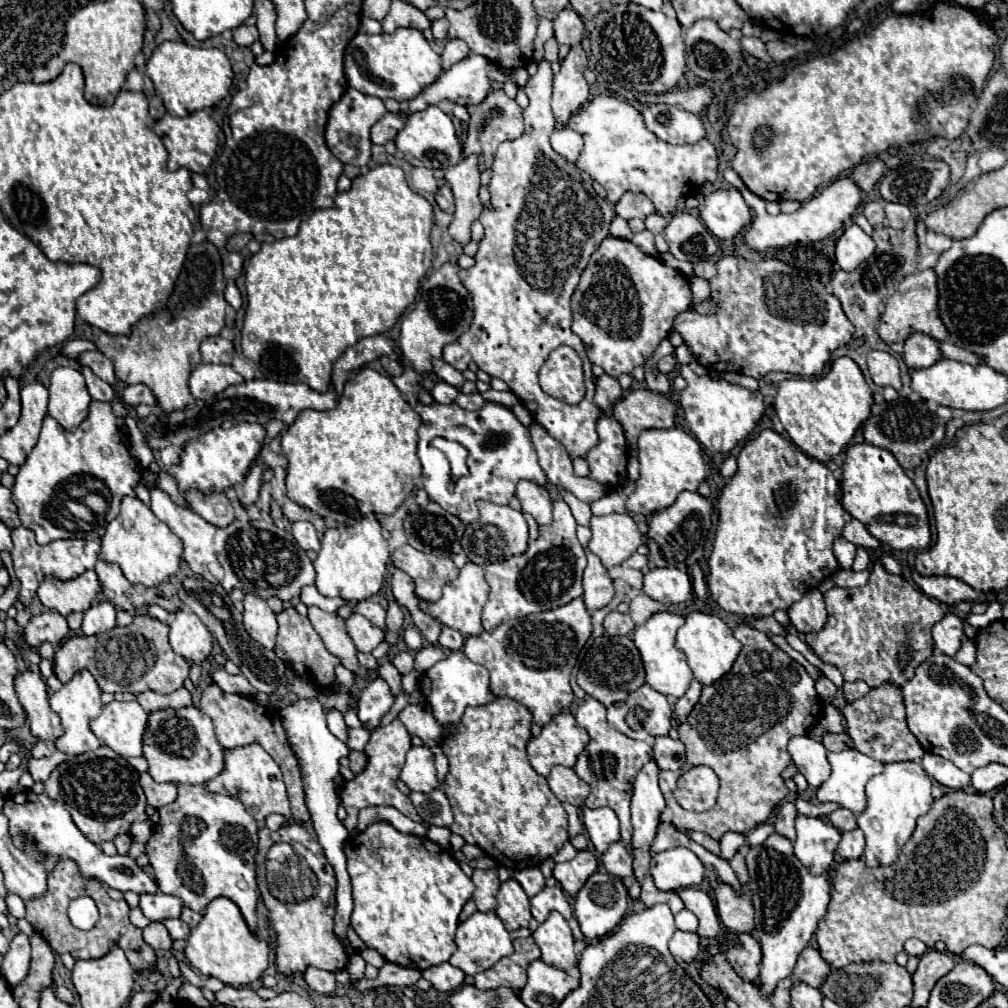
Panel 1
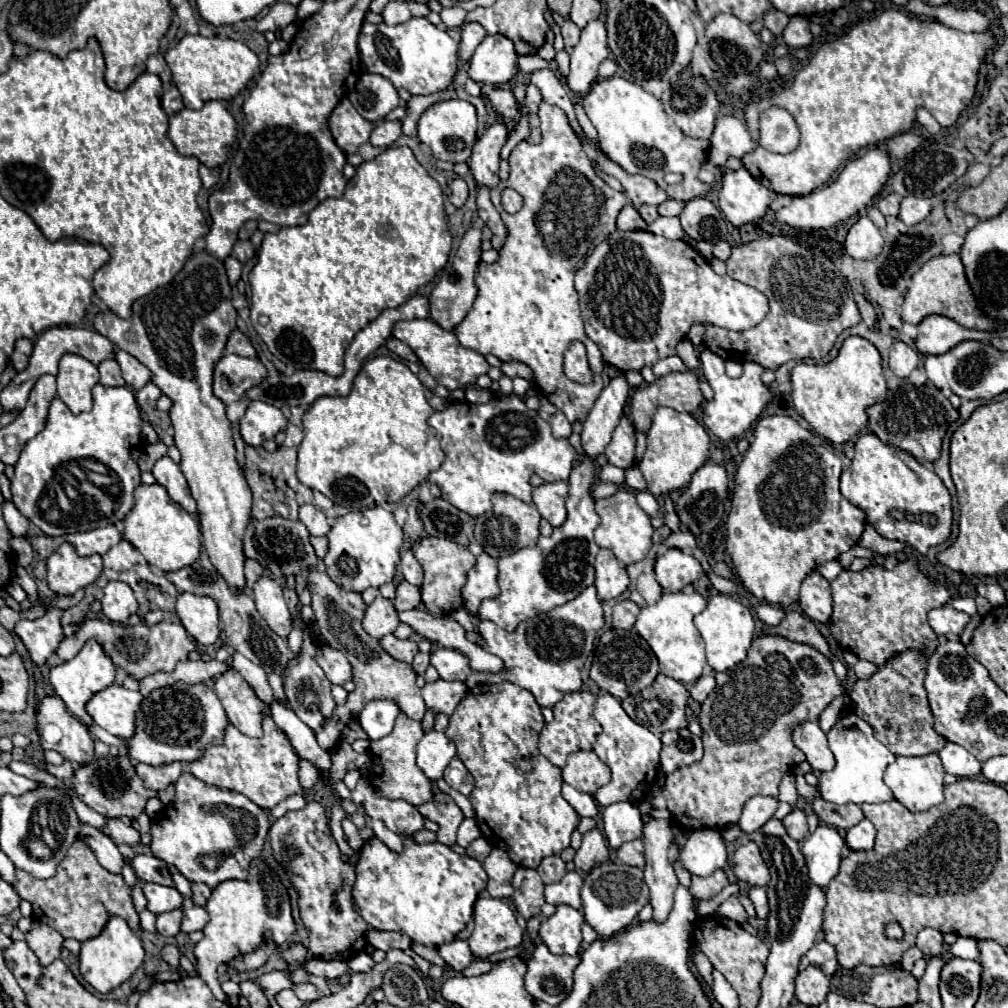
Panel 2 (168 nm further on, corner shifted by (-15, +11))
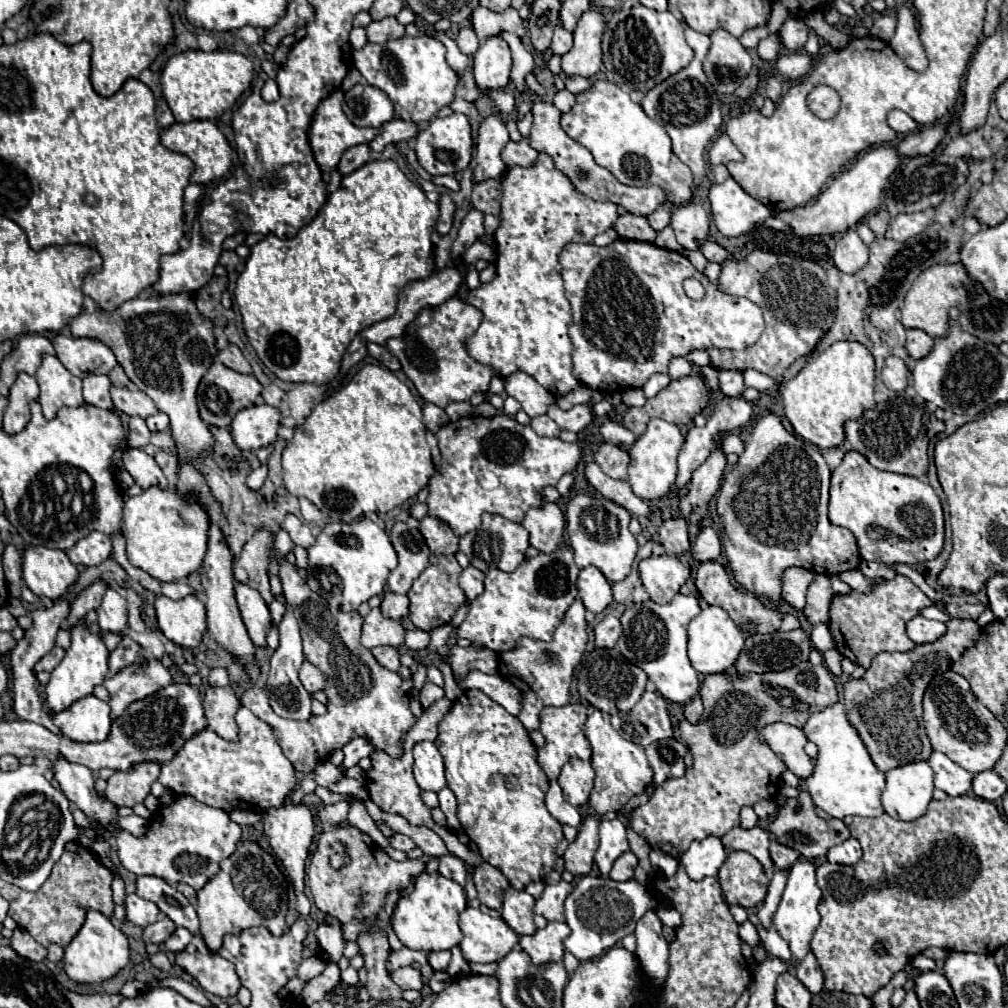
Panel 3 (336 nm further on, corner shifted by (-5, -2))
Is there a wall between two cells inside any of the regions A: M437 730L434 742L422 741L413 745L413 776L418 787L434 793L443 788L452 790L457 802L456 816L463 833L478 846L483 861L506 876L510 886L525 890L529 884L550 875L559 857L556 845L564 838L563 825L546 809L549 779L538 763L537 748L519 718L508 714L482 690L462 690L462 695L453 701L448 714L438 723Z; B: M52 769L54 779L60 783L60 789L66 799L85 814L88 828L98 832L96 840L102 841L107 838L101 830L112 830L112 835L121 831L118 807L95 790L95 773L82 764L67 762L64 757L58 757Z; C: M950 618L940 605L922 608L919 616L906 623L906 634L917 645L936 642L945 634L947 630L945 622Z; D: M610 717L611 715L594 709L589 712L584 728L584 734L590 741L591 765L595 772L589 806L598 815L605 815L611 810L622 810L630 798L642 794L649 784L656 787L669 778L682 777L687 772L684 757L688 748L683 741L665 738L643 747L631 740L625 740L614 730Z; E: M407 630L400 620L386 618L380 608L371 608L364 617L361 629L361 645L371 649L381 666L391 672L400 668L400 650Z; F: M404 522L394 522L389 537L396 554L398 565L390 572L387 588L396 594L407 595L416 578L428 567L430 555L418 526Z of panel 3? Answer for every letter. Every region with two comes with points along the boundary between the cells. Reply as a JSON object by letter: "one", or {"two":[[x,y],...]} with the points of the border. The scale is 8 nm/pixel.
{"A":{"two":[[434,742],[443,761],[447,787]]},"B":"one","C":{"two":[[919,615],[921,614],[924,617],[944,622]]},"D":{"two":[[645,747],[644,753],[647,763],[652,770],[652,783]]},"E":{"two":[[371,649],[377,645],[392,645],[399,650]]},"F":"one"}

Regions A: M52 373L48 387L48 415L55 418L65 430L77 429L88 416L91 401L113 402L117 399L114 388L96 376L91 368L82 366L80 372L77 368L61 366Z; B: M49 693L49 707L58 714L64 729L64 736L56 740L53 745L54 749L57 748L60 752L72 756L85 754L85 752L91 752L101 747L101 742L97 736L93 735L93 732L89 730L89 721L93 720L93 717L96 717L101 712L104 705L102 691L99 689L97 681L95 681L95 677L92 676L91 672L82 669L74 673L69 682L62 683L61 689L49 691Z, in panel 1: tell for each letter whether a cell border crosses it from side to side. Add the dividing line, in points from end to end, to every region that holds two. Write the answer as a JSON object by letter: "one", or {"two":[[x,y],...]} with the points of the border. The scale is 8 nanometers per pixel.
{"A":{"two":[[81,372],[88,395],[92,400]]},"B":"one"}

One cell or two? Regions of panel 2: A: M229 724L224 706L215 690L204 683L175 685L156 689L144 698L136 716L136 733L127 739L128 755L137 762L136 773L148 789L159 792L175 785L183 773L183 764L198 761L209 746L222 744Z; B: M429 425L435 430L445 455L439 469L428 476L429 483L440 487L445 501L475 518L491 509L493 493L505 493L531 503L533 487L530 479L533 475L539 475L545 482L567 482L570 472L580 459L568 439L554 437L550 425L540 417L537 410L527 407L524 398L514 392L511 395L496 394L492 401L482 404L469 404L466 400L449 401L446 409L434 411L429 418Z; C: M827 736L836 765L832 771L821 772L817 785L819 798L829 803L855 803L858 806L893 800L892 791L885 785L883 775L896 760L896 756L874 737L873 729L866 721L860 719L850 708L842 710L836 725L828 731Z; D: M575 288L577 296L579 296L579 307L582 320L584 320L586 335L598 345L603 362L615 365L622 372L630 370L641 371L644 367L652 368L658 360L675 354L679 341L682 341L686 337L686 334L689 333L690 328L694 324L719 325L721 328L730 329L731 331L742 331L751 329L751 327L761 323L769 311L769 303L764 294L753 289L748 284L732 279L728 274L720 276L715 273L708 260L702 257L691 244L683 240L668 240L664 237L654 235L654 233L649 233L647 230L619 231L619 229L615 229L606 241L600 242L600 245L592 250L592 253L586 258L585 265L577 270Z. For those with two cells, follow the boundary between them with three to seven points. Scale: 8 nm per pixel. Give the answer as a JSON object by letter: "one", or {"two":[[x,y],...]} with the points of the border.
{"A":{"two":[[137,762],[160,765],[178,761],[182,764]]},"B":"one","C":"one","D":"one"}

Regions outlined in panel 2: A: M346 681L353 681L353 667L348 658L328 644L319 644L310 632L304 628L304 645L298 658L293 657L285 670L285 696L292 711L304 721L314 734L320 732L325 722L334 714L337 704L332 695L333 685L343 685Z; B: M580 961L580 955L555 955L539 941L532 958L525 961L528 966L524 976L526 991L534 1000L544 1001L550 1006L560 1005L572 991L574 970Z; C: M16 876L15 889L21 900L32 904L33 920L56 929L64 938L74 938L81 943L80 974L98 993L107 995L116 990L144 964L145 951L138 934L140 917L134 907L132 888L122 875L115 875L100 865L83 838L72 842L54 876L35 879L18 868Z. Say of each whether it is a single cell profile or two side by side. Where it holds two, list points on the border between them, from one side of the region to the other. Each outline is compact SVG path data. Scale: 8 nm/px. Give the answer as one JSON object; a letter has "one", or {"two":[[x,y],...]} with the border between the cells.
{"A":{"two":[[320,645],[315,652],[314,659],[324,675],[333,684]]},"B":"one","C":{"two":[[137,933],[120,916],[111,916],[96,936],[88,938],[81,943]]}}

